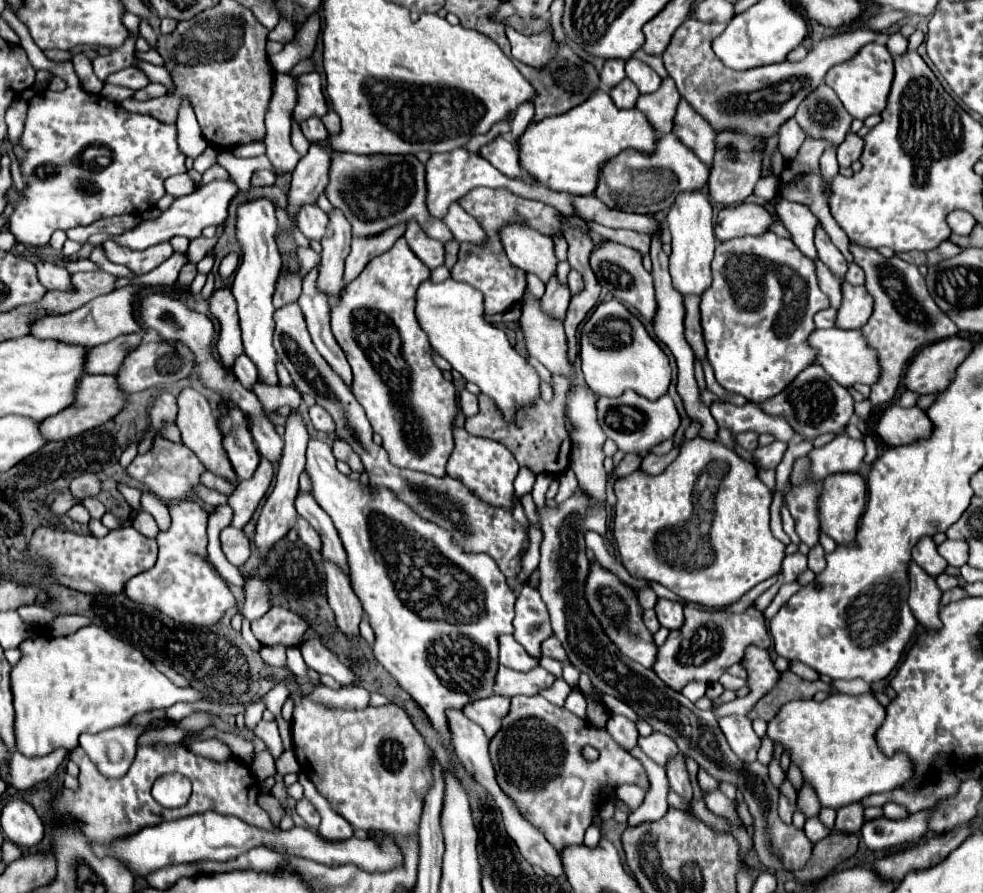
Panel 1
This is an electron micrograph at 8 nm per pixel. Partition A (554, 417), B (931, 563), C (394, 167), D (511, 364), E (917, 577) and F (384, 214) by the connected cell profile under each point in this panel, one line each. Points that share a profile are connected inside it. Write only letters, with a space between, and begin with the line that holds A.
A
B
C F
D
E

